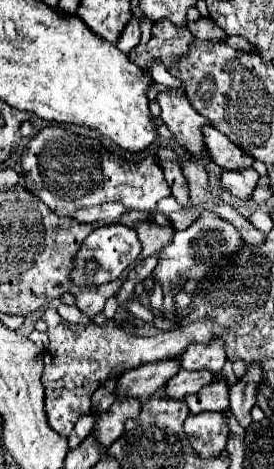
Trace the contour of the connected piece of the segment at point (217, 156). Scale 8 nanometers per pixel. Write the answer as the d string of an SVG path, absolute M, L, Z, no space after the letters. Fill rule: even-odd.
M205 127L205 143L209 149L211 159L221 167L221 169L233 169L233 171L241 171L253 165L253 157L247 155L245 151L241 151L237 145L233 145L223 133L219 133L213 127Z

